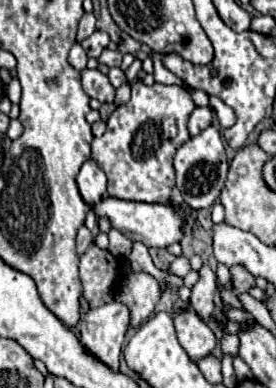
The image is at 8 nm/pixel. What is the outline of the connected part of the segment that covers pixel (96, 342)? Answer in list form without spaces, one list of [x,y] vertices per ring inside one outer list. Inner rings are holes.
[[[113,301],[109,305],[91,309],[79,321],[79,339],[91,353],[95,353],[95,357],[117,371],[129,321],[129,307],[121,301]]]

